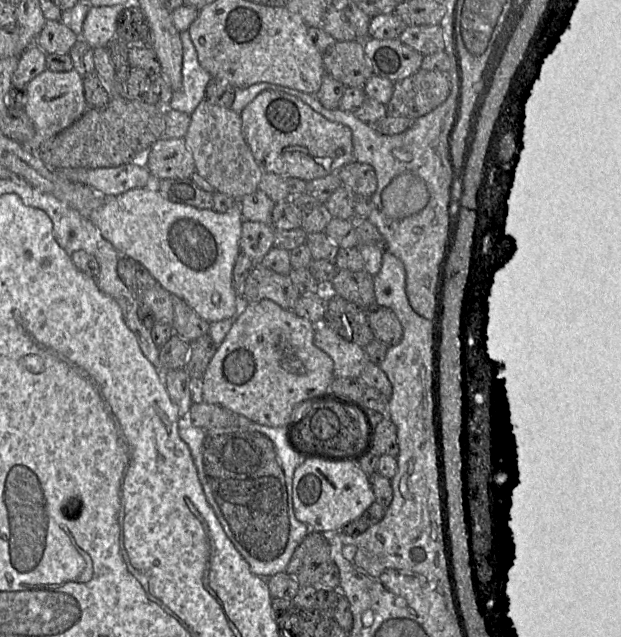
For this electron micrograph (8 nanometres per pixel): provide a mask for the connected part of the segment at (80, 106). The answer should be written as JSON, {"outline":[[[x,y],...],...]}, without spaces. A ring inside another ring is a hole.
{"outline":[[[74,68],[65,72],[44,70],[25,87],[24,110],[34,124],[35,134],[28,143],[20,144],[38,154],[41,144],[70,127],[87,109],[83,77]]]}

